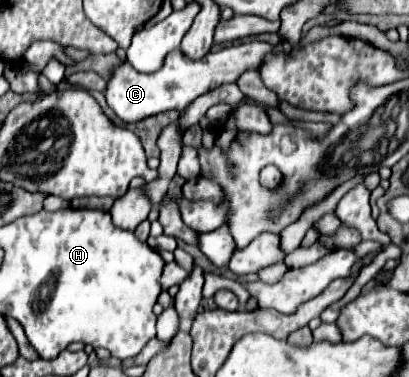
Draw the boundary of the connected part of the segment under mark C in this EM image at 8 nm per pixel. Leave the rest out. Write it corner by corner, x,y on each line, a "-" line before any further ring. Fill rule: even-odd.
245,42
239,46
227,46
219,52
209,52
201,60
189,60
181,56
181,50
173,50
165,56
163,66
157,72
143,74
137,72
127,60
117,64
107,80
105,98
107,104
115,110
115,114
123,122
139,122
141,118
165,112
165,110
185,110
189,102
193,102
197,96
229,82
237,82
237,78
245,70
259,70
265,62
265,56
273,50
267,42

